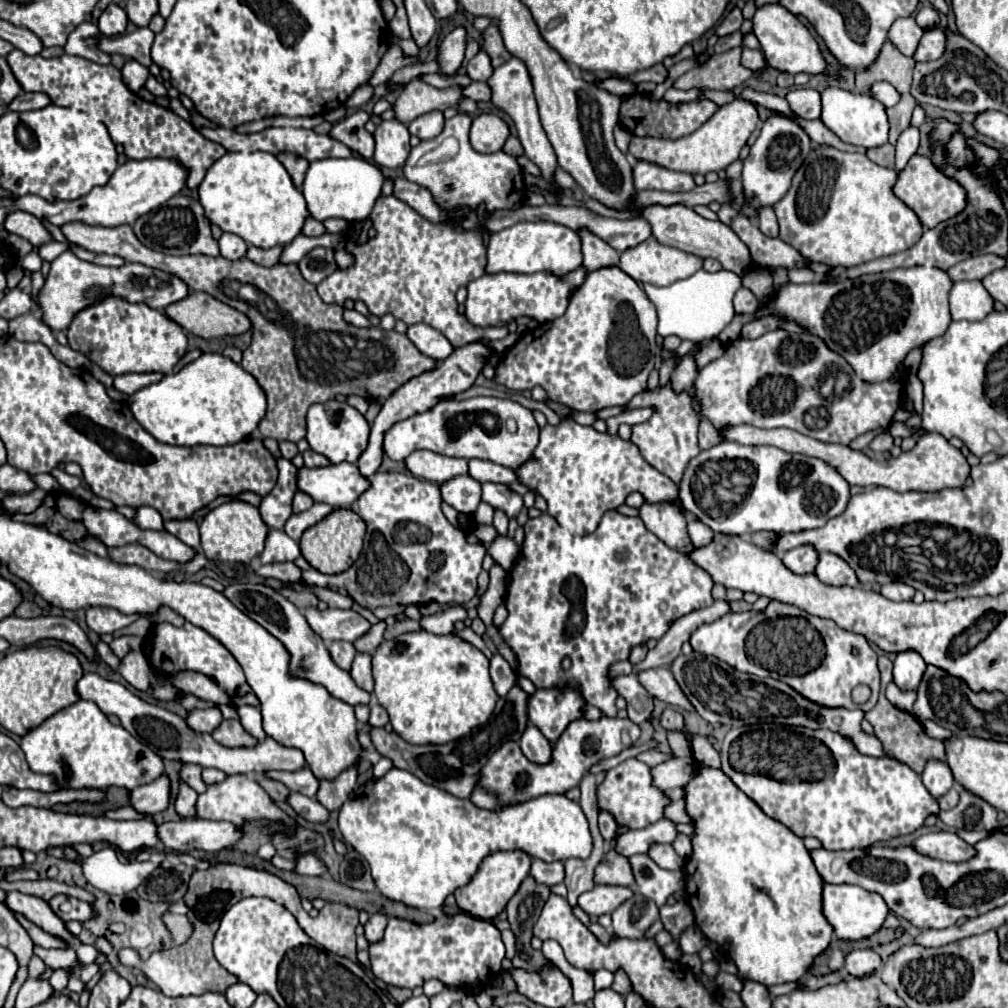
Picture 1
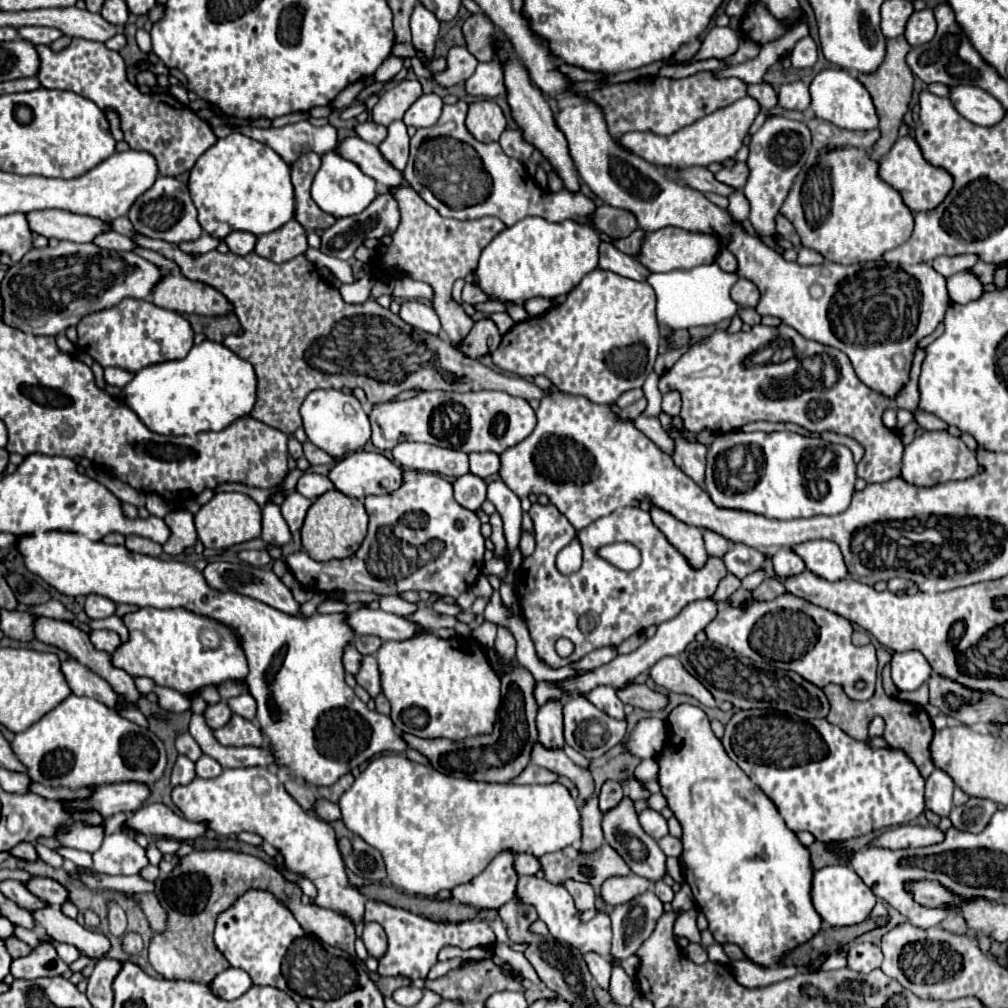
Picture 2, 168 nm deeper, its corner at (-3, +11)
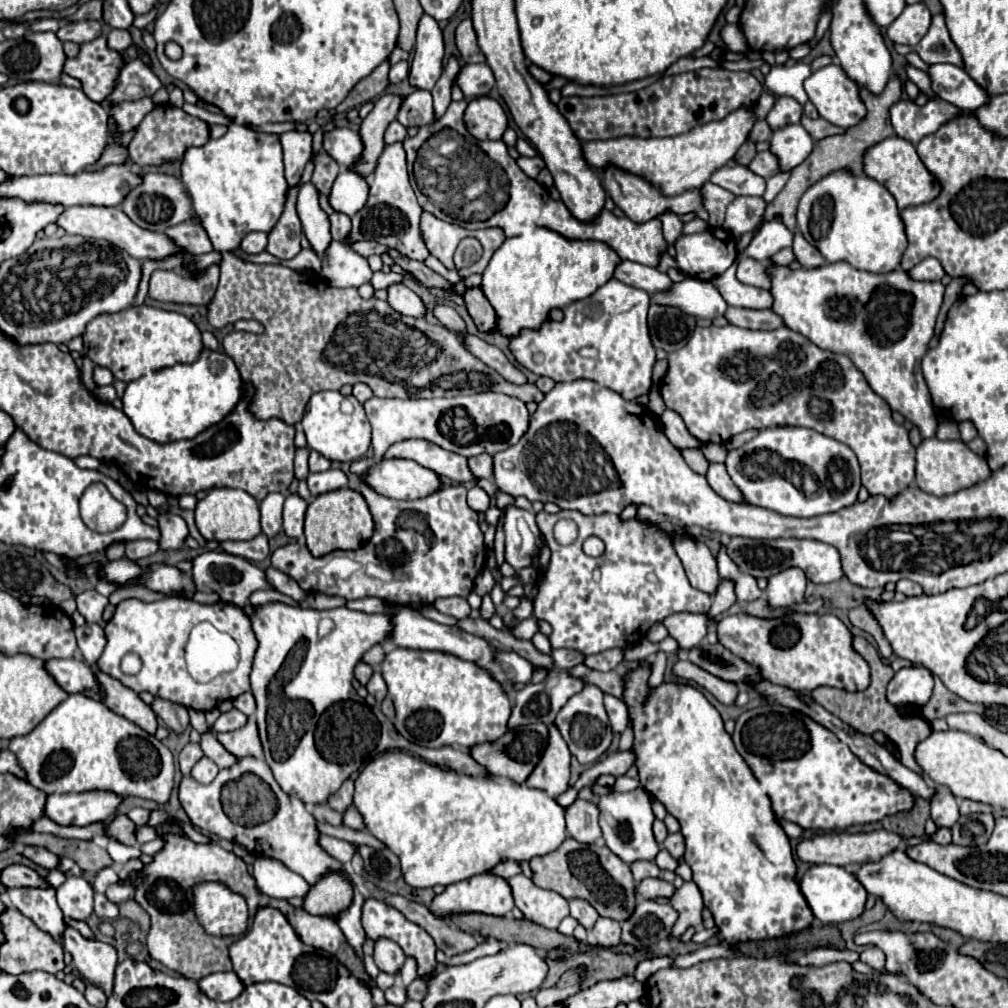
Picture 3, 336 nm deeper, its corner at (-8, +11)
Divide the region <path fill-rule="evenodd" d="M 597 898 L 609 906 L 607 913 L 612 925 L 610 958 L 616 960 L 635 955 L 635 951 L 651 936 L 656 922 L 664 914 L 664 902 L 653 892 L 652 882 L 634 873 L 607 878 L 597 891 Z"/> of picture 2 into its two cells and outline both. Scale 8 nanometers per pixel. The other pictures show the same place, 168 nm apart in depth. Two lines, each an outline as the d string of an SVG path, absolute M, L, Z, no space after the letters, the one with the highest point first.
M630 873L627 876L614 876L603 881L603 885L597 891L597 898L602 899L602 902L609 907L613 907L625 904L652 888L652 882L642 876Z
M652 888L625 904L607 909L612 925L610 958L622 960L635 955L664 914L663 903Z

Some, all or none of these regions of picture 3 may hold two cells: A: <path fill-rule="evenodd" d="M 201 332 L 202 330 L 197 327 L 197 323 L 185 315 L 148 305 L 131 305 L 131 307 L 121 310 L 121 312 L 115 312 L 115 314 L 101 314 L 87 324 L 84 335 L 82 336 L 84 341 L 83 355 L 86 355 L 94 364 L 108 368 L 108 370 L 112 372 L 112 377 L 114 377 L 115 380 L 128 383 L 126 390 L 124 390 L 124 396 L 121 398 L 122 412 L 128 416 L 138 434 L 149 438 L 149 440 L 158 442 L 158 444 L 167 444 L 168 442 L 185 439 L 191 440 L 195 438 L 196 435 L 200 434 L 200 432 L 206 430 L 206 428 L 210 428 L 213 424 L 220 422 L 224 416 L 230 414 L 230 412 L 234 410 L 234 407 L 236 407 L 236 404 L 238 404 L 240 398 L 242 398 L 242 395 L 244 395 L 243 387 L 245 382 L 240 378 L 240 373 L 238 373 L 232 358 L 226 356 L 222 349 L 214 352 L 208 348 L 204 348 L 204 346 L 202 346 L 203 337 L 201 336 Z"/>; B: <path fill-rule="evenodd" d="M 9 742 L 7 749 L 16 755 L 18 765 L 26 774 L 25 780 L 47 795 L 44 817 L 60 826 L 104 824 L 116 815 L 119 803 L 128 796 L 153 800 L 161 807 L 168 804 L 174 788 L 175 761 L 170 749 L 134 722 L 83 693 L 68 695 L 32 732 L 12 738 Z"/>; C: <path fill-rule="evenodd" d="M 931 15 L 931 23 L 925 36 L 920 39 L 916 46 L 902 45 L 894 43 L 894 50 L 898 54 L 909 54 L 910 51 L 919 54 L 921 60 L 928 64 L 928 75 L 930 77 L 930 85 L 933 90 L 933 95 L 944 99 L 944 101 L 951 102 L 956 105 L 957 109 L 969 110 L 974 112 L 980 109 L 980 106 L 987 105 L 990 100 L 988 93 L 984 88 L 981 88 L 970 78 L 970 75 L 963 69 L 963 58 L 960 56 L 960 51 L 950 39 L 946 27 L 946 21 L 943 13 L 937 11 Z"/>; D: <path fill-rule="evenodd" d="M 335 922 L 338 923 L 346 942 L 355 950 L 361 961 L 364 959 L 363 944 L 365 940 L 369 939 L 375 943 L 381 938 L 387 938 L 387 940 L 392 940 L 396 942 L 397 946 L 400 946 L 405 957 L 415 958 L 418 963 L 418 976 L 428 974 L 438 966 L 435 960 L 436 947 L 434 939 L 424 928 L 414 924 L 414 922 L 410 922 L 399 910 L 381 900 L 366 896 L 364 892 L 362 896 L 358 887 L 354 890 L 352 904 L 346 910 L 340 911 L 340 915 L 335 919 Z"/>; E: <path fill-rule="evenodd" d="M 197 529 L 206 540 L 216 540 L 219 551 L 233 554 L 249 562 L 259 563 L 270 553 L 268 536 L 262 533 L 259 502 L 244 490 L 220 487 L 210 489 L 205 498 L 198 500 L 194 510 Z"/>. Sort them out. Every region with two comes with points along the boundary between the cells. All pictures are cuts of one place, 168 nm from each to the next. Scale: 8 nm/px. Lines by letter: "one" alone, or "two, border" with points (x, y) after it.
A: two, border (203, 347), (194, 361), (180, 362), (155, 371), (146, 372), (128, 383)
B: two, border (47, 795), (54, 792), (81, 792), (102, 789), (122, 797)
C: two, border (929, 65), (936, 62), (949, 62), (962, 67)
D: two, border (366, 896), (360, 909), (360, 923), (367, 938)
E: two, border (261, 533), (249, 539), (227, 539), (220, 542)

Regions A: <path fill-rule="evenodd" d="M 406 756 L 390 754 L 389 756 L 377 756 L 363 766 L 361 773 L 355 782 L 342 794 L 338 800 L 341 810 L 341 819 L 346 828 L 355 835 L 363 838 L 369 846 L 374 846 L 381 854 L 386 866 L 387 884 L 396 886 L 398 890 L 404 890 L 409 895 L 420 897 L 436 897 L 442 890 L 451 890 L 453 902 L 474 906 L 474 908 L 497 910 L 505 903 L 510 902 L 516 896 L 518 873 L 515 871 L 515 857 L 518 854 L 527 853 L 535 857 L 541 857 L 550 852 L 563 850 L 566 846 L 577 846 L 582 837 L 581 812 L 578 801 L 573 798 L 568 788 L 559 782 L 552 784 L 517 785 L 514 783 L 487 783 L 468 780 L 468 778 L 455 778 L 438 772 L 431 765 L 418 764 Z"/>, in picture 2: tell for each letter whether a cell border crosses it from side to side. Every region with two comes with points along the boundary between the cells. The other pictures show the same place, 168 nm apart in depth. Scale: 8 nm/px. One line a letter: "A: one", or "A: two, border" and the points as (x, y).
A: two, border (516, 854), (510, 849), (503, 849), (477, 875), (464, 883), (460, 883), (452, 891)

